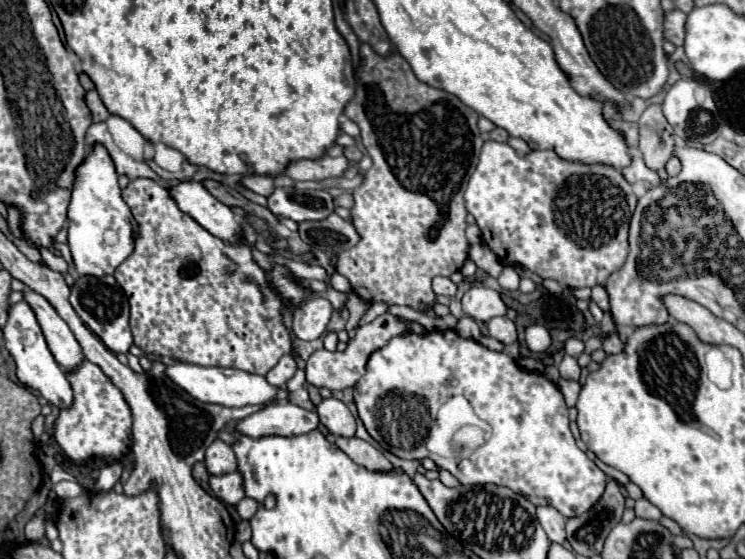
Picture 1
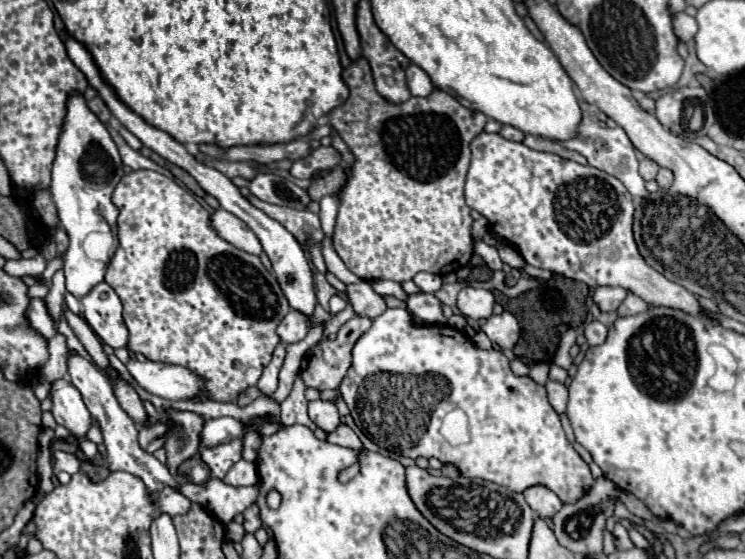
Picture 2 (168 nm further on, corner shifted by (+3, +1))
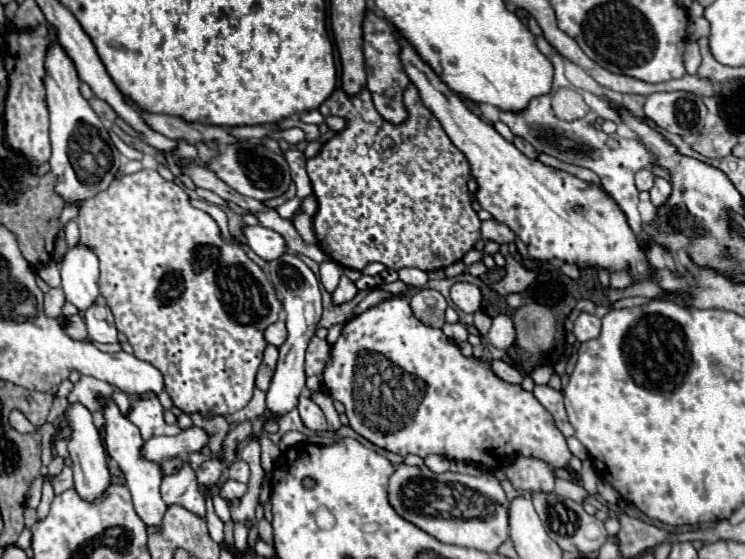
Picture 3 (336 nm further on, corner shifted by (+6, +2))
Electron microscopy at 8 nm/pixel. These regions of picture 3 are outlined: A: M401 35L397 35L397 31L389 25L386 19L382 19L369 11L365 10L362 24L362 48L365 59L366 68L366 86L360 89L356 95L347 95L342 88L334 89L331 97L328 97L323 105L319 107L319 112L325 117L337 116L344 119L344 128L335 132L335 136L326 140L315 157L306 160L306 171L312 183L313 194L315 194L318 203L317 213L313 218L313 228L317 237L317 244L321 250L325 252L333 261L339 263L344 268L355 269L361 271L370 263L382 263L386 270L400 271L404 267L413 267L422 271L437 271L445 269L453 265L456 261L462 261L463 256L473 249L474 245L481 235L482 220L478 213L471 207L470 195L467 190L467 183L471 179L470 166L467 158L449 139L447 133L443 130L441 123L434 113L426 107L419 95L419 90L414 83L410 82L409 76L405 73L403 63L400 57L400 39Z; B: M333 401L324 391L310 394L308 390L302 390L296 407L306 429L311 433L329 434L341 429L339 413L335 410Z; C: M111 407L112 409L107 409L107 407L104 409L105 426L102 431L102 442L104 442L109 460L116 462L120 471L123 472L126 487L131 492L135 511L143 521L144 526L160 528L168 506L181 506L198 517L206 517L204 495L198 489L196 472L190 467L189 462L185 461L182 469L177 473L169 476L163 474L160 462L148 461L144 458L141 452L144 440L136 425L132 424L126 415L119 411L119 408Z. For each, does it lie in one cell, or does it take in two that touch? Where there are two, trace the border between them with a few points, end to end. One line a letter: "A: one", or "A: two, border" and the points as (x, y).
A: two, border (409, 81), (403, 92), (406, 116), (398, 123), (388, 120), (374, 108), (366, 86)
B: two, border (310, 394), (310, 398), (320, 408), (326, 418), (328, 432)
C: two, border (165, 475), (160, 482), (159, 492), (167, 506)

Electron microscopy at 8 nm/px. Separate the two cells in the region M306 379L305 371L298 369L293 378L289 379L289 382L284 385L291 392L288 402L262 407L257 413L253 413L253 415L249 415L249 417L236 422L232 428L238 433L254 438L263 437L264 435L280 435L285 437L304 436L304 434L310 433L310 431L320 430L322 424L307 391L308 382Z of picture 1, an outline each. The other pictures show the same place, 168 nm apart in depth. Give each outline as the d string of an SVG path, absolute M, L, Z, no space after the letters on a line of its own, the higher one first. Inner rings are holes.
M298 369L293 375L293 378L289 379L285 388L288 388L289 399L288 402L293 403L294 405L299 405L299 407L304 407L307 410L311 410L314 407L314 403L310 398L308 393L308 382L306 381L306 373L303 369Z
M283 402L262 407L257 413L236 422L232 428L243 435L259 438L264 435L304 436L321 427L316 408L307 410L299 405Z

